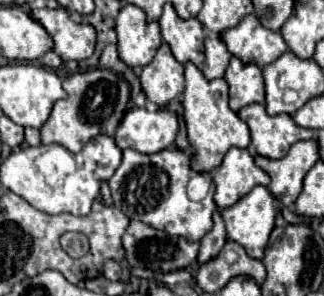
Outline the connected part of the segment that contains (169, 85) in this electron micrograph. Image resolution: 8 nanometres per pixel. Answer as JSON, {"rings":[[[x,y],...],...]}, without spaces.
{"rings":[[[162,44],[154,60],[140,74],[144,94],[158,106],[166,106],[184,90],[184,66],[174,58],[168,44]]]}

